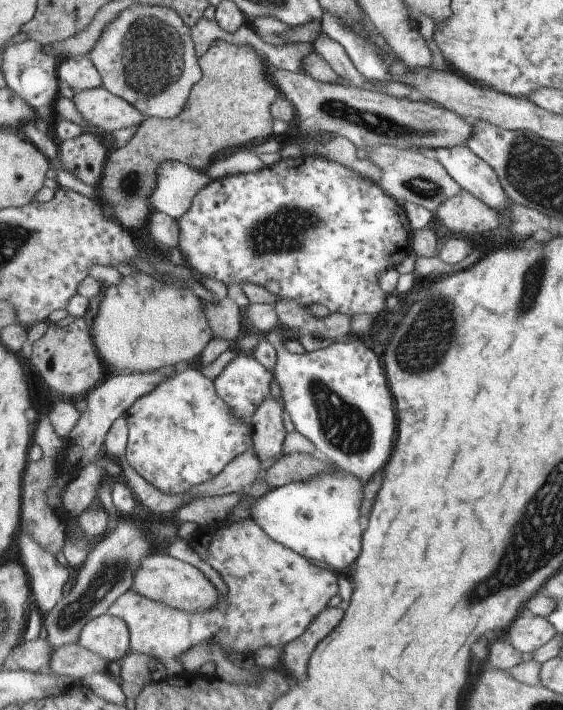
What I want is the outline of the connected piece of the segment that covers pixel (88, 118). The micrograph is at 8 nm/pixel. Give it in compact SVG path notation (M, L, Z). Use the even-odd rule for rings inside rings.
M104 86L75 92L73 102L77 105L81 114L79 122L82 122L87 128L95 125L100 128L100 132L103 132L103 134L115 132L115 130L121 130L121 128L129 128L129 126L135 126L135 124L139 126L141 120L143 120L140 109L122 96L113 94Z

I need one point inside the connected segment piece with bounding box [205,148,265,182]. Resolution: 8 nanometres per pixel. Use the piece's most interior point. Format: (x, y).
(243, 160)

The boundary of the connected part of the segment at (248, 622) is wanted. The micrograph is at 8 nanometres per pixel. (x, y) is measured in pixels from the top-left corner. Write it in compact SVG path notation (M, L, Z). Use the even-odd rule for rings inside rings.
M245 519L240 524L227 520L204 528L201 533L218 530L220 537L201 556L227 580L231 588L227 602L207 614L188 613L167 603L153 602L131 588L105 612L128 622L129 650L156 656L165 666L166 678L186 676L180 656L209 640L221 642L225 650L249 654L265 646L289 644L303 635L315 616L339 594L339 578L335 572L273 540L253 519Z

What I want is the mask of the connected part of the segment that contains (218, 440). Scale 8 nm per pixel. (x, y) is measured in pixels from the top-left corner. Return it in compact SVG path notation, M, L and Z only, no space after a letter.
M189 366L163 379L148 395L139 397L125 416L129 427L126 459L149 484L162 493L181 494L195 484L203 484L221 474L239 455L253 450L249 425L238 419L234 409L217 392L215 381L206 378L198 366Z

